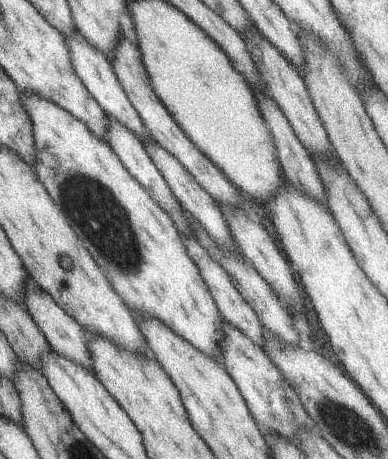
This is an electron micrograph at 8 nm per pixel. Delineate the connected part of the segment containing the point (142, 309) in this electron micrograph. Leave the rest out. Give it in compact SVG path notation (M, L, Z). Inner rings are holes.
M22 93L21 103L30 117L33 128L33 139L35 142L33 170L40 179L40 182L46 187L52 200L66 215L69 225L74 229L79 240L83 242L90 256L96 261L96 264L102 269L102 272L105 272L106 278L108 282L110 282L111 287L115 290L115 293L123 298L123 301L129 306L130 310L134 312L135 316L140 315L141 317L150 317L156 321L160 321L163 325L168 326L171 331L174 331L178 336L188 341L195 349L200 349L209 357L220 360L221 340L223 339L223 327L221 326L223 317L217 309L216 303L206 283L200 276L199 268L187 253L181 237L182 234L180 234L179 230L176 228L170 215L152 198L151 194L148 194L148 191L130 174L130 172L126 170L126 167L120 162L118 155L113 151L111 145L103 138L96 136L82 121L72 116L67 110L61 109L55 102L46 101L45 98L39 97L34 93Z

